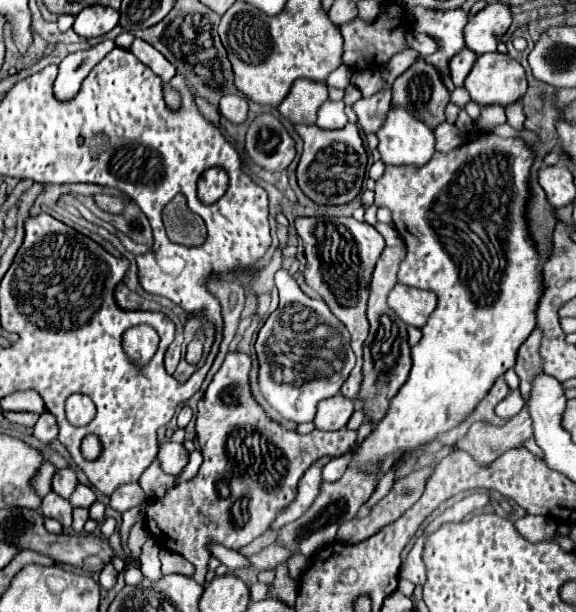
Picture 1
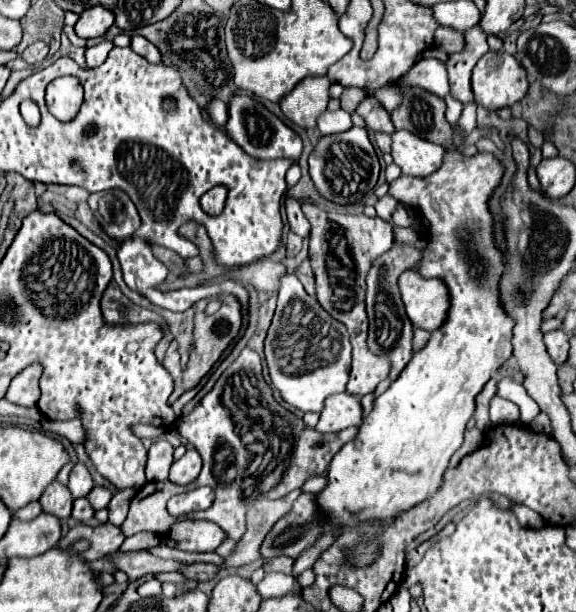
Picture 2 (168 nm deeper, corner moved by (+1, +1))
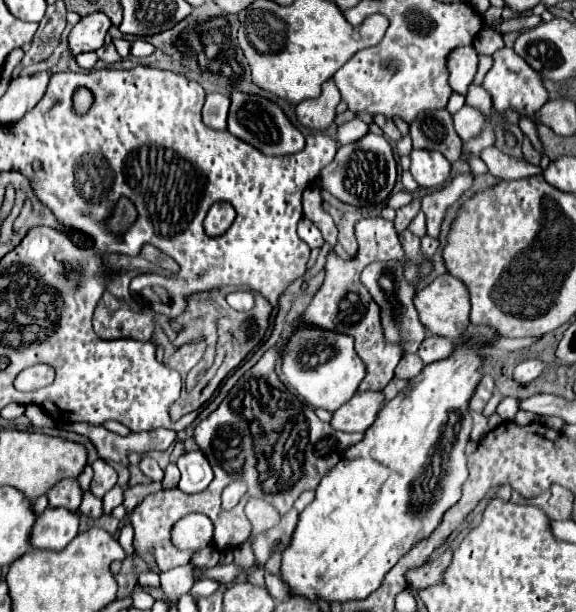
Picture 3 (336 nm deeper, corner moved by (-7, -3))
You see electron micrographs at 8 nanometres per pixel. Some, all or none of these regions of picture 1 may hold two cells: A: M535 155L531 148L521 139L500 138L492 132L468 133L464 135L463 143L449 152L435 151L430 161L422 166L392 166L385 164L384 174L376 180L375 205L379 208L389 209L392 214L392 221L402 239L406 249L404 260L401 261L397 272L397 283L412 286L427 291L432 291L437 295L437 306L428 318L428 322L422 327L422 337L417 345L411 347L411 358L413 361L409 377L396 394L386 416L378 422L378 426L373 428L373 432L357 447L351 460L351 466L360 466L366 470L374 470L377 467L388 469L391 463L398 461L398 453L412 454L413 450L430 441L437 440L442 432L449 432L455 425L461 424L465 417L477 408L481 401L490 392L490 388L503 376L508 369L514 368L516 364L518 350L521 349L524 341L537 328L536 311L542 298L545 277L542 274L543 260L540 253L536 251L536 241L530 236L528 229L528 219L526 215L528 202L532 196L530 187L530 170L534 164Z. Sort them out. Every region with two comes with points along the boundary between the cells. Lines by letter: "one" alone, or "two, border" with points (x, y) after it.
A: one

